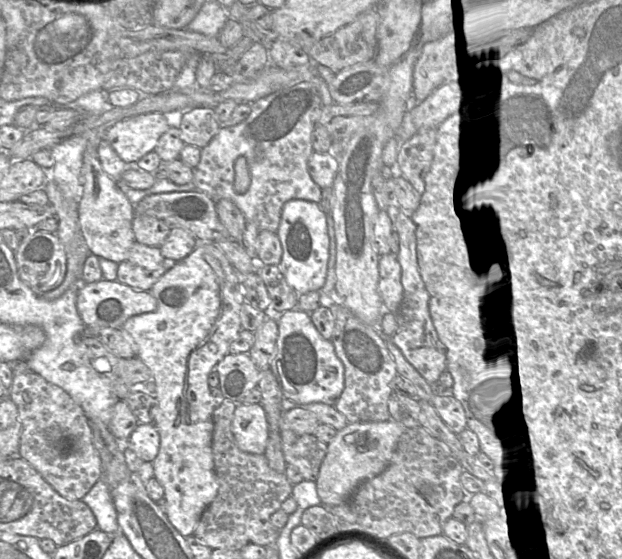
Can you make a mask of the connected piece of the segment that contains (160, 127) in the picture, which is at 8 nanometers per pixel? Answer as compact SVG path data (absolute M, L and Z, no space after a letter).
M142 113L116 122L103 132L103 138L109 142L118 156L125 162L137 162L145 154L154 151L159 138L172 124L172 118L160 113Z

